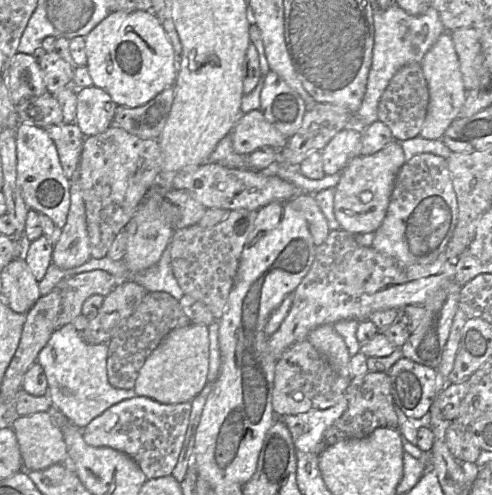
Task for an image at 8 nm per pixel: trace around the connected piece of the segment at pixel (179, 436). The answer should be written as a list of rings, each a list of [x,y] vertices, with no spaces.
[[[144,396],[123,400],[94,418],[83,431],[84,441],[94,447],[110,447],[130,456],[141,468],[147,479],[171,475],[180,455],[192,410],[191,401],[161,404]]]

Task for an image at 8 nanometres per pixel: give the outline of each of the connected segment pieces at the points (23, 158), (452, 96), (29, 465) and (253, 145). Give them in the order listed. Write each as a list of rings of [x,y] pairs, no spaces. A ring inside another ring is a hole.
[[[20,122],[15,129],[17,186],[29,209],[48,216],[60,229],[67,221],[70,207],[70,180],[64,175],[53,140],[44,128]]]
[[[450,32],[440,35],[424,55],[421,66],[429,89],[429,103],[419,136],[430,140],[441,139],[450,124],[459,117],[467,95]]]
[[[47,412],[19,416],[12,423],[25,471],[43,470],[63,463],[67,456],[61,429]]]
[[[260,110],[241,114],[230,136],[233,150],[241,155],[249,155],[263,147],[285,147],[288,141]]]

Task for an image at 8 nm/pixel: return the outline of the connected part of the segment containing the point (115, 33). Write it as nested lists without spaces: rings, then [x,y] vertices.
[[[112,11],[110,14],[103,19],[96,27],[94,27],[90,33],[85,37],[85,53],[87,57],[87,69],[89,75],[93,81],[93,86],[101,88],[107,92],[112,100],[118,106],[125,106],[128,108],[136,108],[142,106],[157,96],[160,92],[168,87],[172,87],[177,79],[178,72],[175,67],[174,49],[169,41],[163,26],[158,20],[157,16],[152,11]]]

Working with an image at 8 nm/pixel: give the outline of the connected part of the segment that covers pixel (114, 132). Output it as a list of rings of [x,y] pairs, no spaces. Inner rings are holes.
[[[112,124],[103,133],[84,138],[79,179],[91,258],[107,256],[116,236],[130,221],[149,188],[157,183],[162,164],[158,139],[141,139],[116,125]]]

